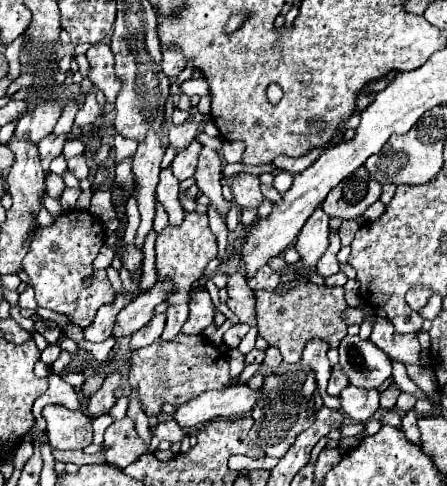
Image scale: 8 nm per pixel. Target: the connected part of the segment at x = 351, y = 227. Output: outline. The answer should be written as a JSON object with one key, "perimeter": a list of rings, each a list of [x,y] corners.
{"perimeter":[[[360,216],[360,218],[354,218],[354,220],[344,220],[344,222],[342,222],[342,226],[338,228],[338,234],[340,234],[340,238],[342,238],[342,246],[350,246],[354,234],[358,232],[358,228],[360,228],[362,224],[364,224],[364,218],[362,218],[362,216]]]}

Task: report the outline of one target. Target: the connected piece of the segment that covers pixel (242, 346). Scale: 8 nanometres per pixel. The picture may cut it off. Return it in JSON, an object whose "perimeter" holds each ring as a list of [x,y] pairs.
{"perimeter":[[[252,326],[249,330],[248,334],[241,340],[238,349],[241,353],[247,354],[254,348],[254,342],[256,342],[256,338],[258,336],[258,328],[256,326]]]}

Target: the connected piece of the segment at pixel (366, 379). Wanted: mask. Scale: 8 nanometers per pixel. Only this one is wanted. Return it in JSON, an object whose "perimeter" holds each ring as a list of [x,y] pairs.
{"perimeter":[[[346,336],[338,352],[344,374],[348,376],[350,384],[358,388],[380,388],[380,384],[392,374],[390,358],[370,340]]]}

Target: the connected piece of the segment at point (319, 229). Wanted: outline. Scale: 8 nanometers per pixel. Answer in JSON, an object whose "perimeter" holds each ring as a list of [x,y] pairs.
{"perimeter":[[[318,206],[296,238],[296,250],[302,256],[300,266],[308,268],[310,272],[316,268],[316,262],[328,248],[328,220],[330,216]]]}

